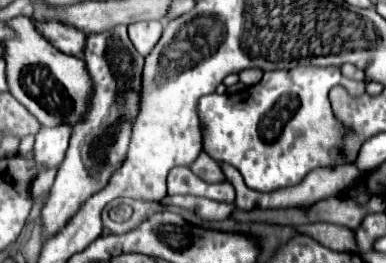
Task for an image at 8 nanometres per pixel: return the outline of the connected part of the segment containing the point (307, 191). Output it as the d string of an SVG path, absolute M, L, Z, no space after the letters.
M222 163L220 165L224 169L224 175L228 181L232 181L234 189L236 189L236 207L242 209L242 211L252 211L252 209L278 209L278 207L302 207L302 205L310 205L310 203L316 203L316 201L322 201L322 199L328 199L328 197L340 197L348 191L348 187L352 183L358 181L360 173L356 169L356 165L340 165L340 167L320 167L316 171L310 171L296 187L284 187L284 189L276 189L276 191L270 191L270 193L260 193L260 191L254 191L250 187L246 187L242 175L232 167L232 165L226 165Z

